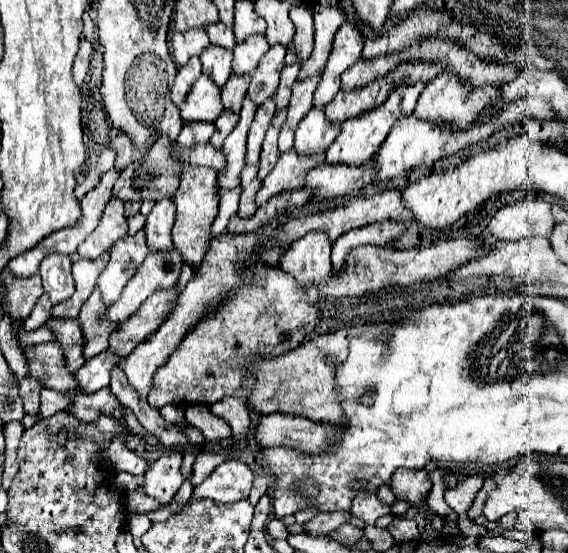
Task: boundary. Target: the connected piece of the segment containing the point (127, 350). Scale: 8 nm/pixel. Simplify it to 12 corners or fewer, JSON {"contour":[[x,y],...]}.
{"contour":[[175,288],[151,294],[111,336],[109,350],[131,354],[165,322]]}

